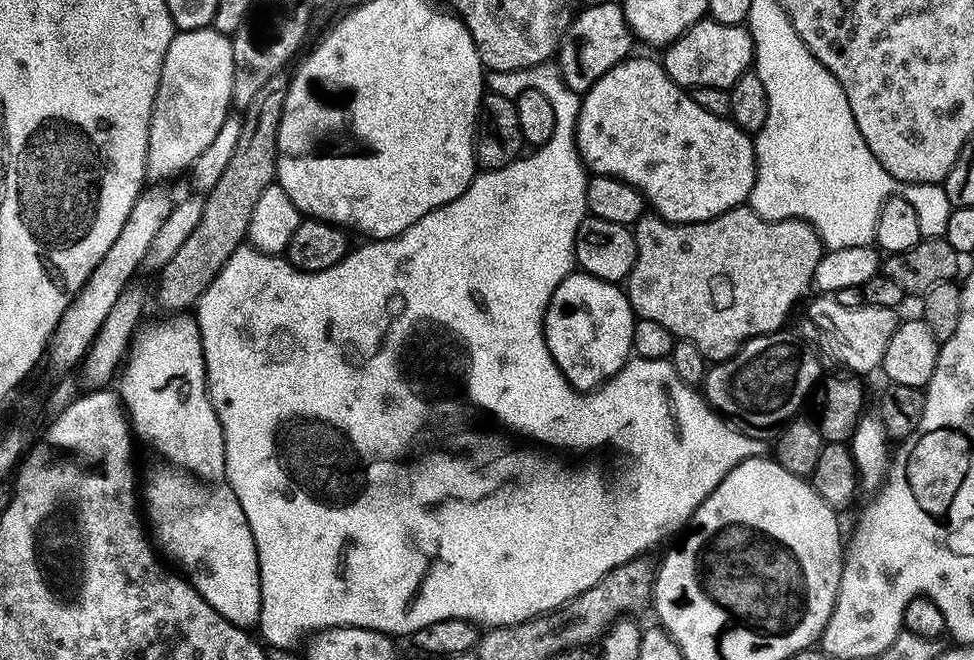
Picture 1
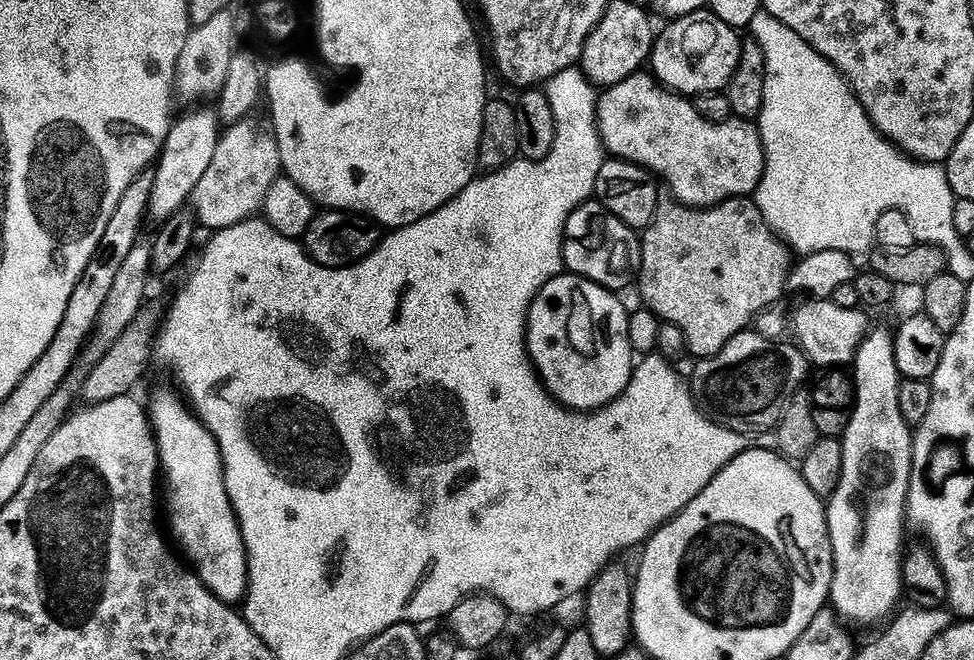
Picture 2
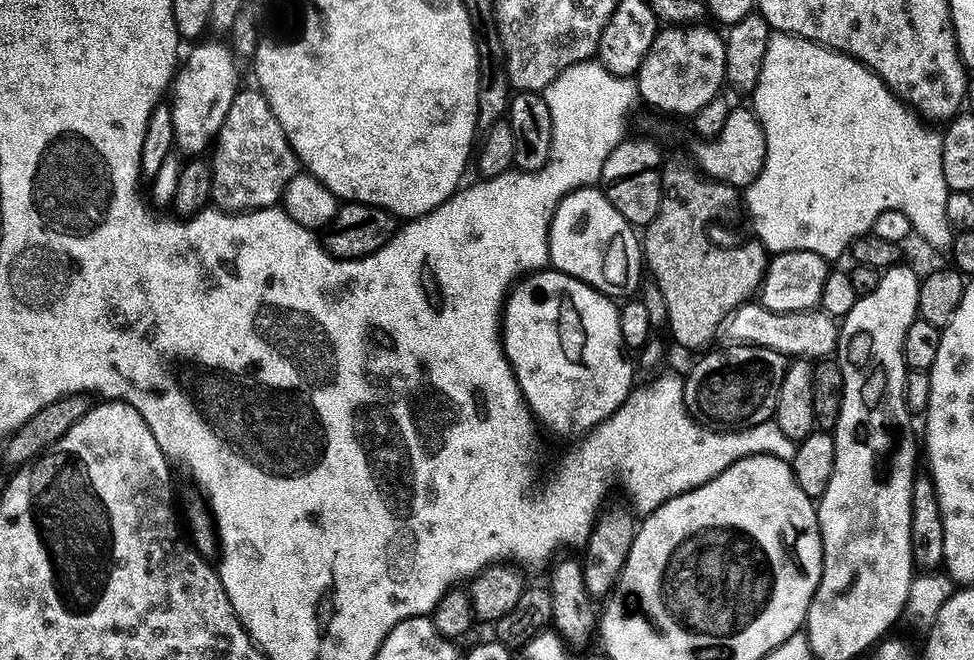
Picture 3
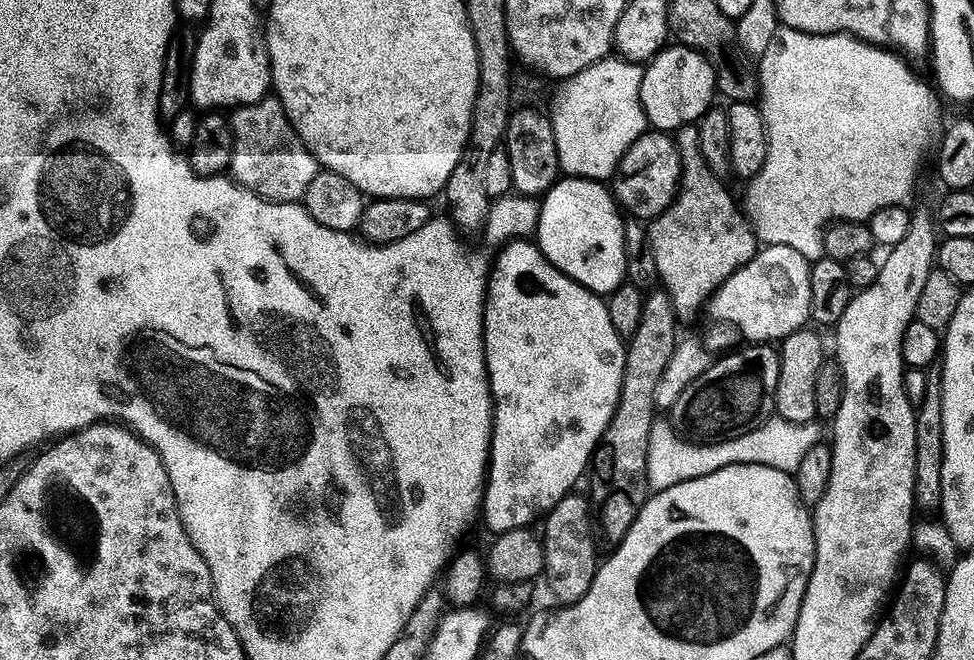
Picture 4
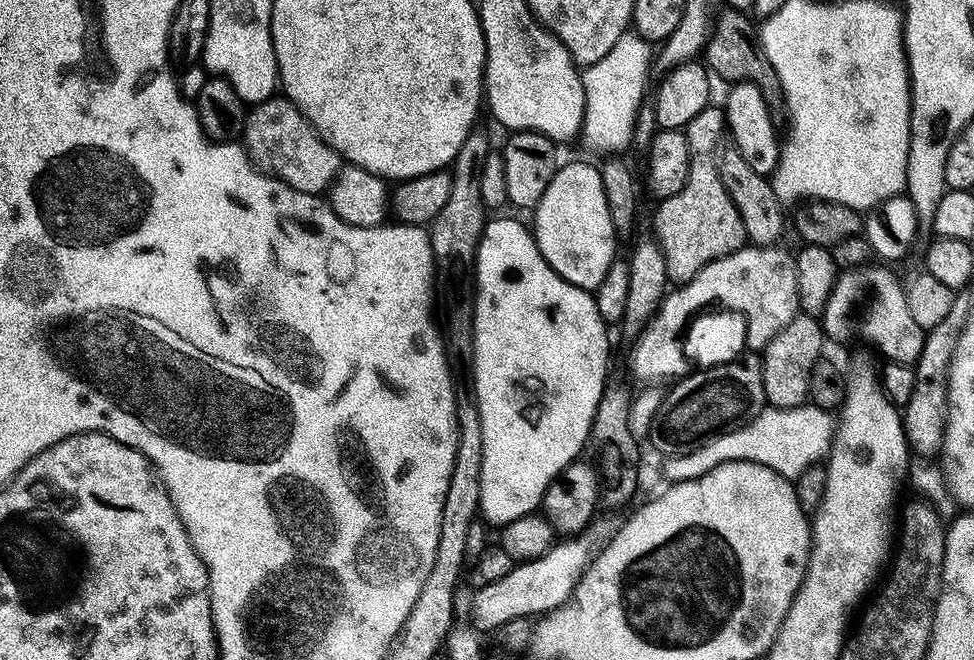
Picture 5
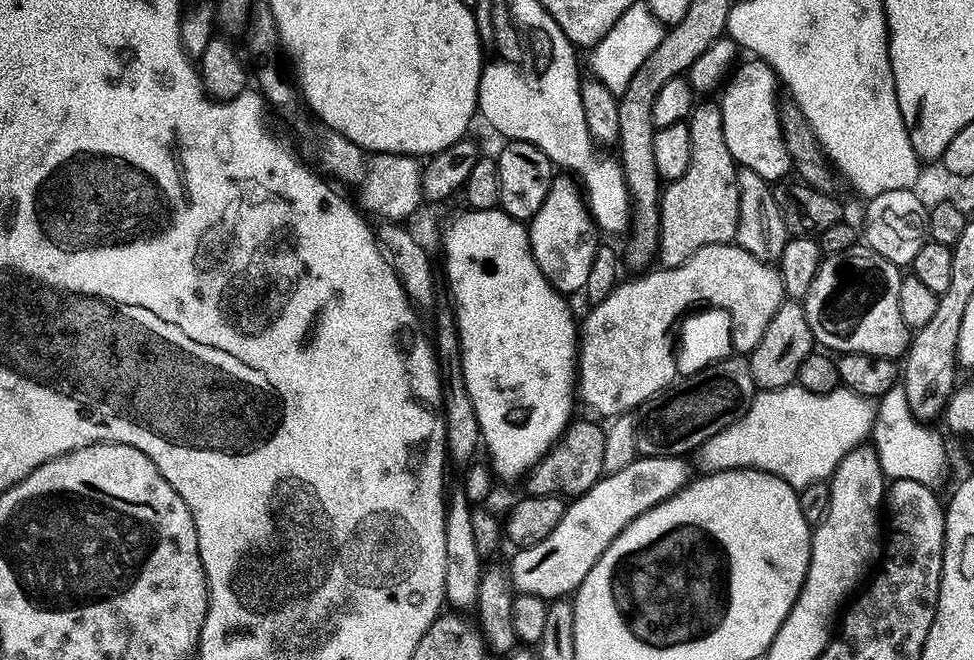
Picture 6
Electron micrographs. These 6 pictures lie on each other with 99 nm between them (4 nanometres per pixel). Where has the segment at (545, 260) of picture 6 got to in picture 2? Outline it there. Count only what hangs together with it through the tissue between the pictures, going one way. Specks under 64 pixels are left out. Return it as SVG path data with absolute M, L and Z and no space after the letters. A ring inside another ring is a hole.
M579 204L566 218L564 268L576 276L593 280L603 288L621 290L637 279L640 270L640 242L637 233L600 204Z

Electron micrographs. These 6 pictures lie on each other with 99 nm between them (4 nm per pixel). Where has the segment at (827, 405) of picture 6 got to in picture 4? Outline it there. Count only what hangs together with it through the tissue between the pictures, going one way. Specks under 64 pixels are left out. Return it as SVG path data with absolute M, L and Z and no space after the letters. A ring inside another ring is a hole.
M769 418L758 427L751 428L749 432L743 432L741 436L700 443L685 438L667 419L657 419L650 430L648 443L649 485L656 490L669 488L683 480L714 474L714 470L722 470L731 464L765 464L789 474L795 473L798 462L802 462L806 450L821 443L819 426L821 427L816 422L795 424L779 418Z

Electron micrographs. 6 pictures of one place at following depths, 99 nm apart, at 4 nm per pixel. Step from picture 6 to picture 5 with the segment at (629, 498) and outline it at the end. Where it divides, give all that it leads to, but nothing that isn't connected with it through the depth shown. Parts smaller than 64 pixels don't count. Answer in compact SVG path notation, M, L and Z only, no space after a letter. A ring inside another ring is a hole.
M581 534L575 538L561 539L553 544L549 552L542 554L542 558L517 563L506 578L498 578L498 582L489 584L481 583L480 589L472 592L476 627L499 630L514 618L539 618L567 602L572 596L572 589L594 559L594 548L592 552L592 544L586 537Z

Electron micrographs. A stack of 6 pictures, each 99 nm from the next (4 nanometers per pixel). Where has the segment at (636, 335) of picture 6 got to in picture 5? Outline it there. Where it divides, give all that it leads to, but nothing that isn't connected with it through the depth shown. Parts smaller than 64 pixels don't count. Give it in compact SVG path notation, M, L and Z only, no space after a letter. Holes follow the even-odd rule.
M745 246L710 262L698 270L694 278L673 287L661 300L660 309L652 316L652 321L631 341L628 368L634 379L641 380L641 385L652 386L660 382L656 380L671 381L685 371L680 324L688 320L688 312L696 312L696 308L708 304L708 300L724 300L724 304L732 304L732 308L744 308L746 345L752 350L762 350L770 338L774 338L774 334L800 312L793 253L783 252L780 246Z

